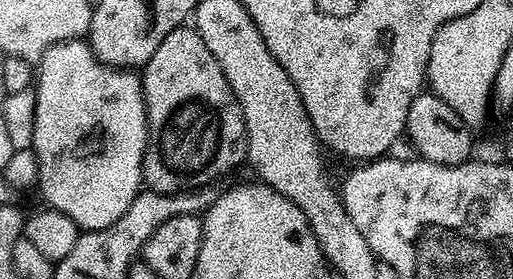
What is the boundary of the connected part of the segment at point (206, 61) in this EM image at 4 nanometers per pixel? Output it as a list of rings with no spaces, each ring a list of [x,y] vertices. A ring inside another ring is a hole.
[[[183,26],[172,30],[164,42],[160,42],[160,47],[156,49],[156,54],[148,58],[148,62],[140,69],[140,79],[142,81],[142,100],[146,104],[146,153],[142,163],[142,178],[145,187],[152,192],[191,192],[193,188],[205,188],[213,185],[217,176],[222,176],[225,172],[230,172],[238,163],[246,160],[246,127],[242,111],[238,105],[238,99],[232,94],[228,86],[228,78],[224,78],[224,70],[220,70],[220,62],[212,58],[212,50],[204,46],[204,38],[193,27]]]

